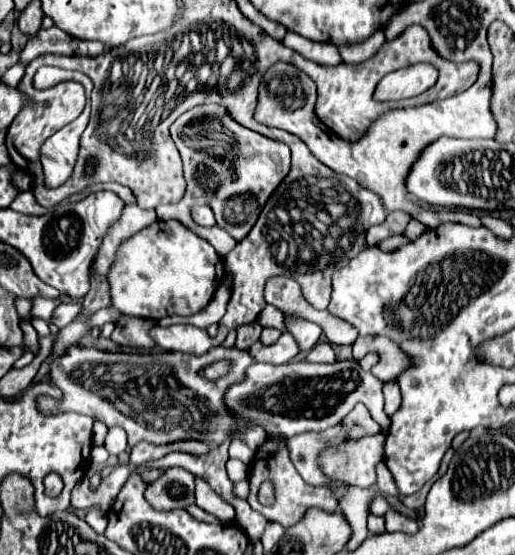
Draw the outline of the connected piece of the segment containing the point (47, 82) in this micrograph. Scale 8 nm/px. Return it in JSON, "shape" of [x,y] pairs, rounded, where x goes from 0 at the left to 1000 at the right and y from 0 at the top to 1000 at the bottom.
{"shape":[[[83,119],[83,123],[76,123],[76,126],[68,130],[68,137],[64,137],[64,151],[68,151],[72,162],[95,162],[95,159],[103,159],[107,151],[126,148],[126,144],[142,144],[142,148],[161,151],[165,169],[169,169],[169,177],[173,177],[177,162],[181,162],[181,151],[177,151],[177,144],[173,144],[161,130],[142,130],[142,126],[103,123],[103,119]]]}

